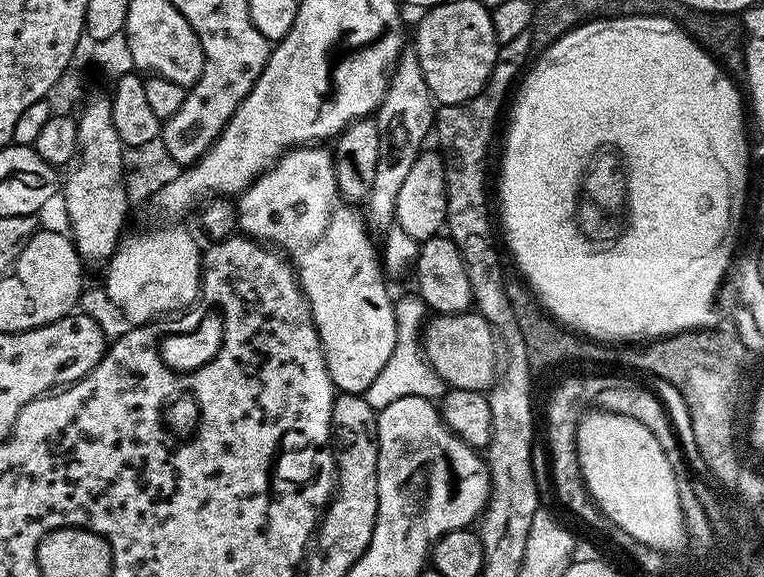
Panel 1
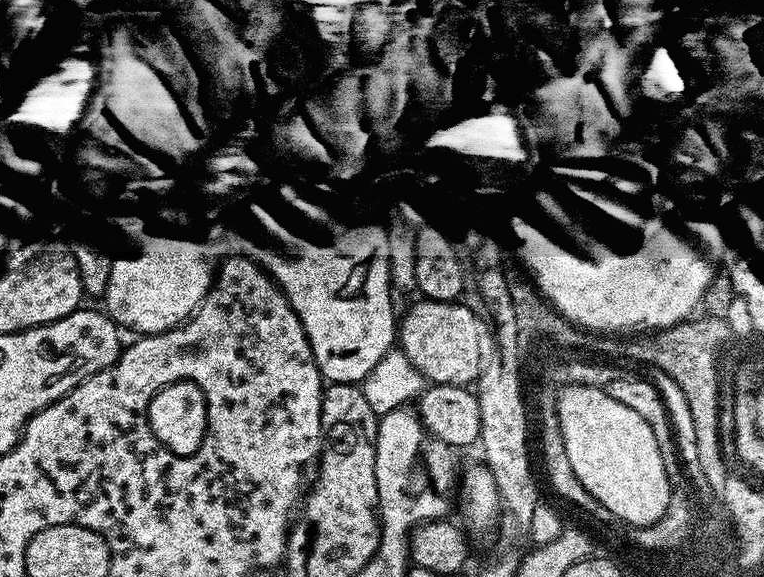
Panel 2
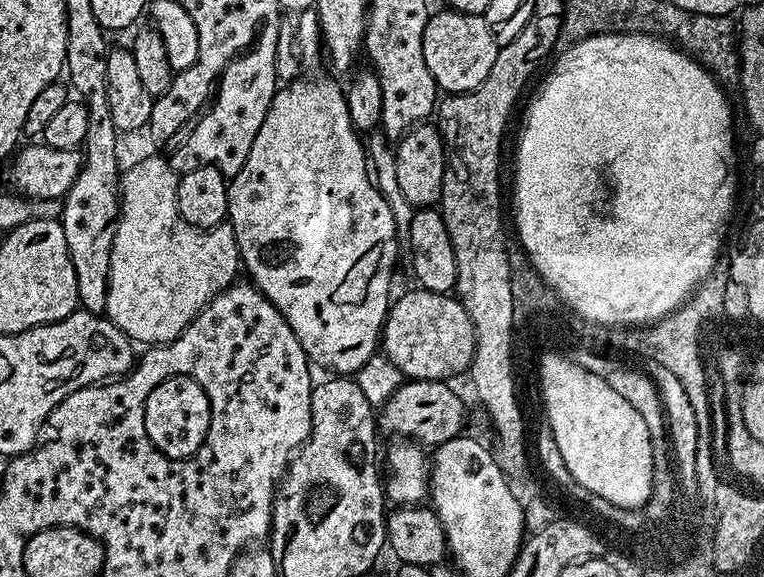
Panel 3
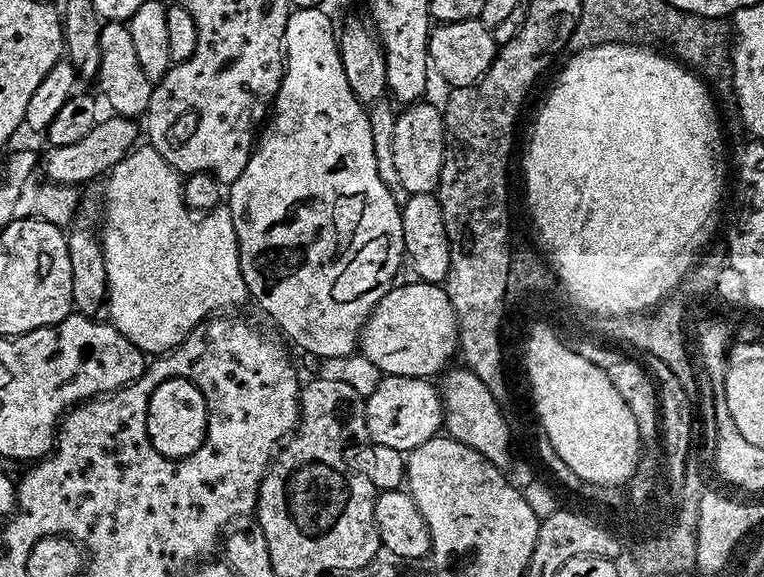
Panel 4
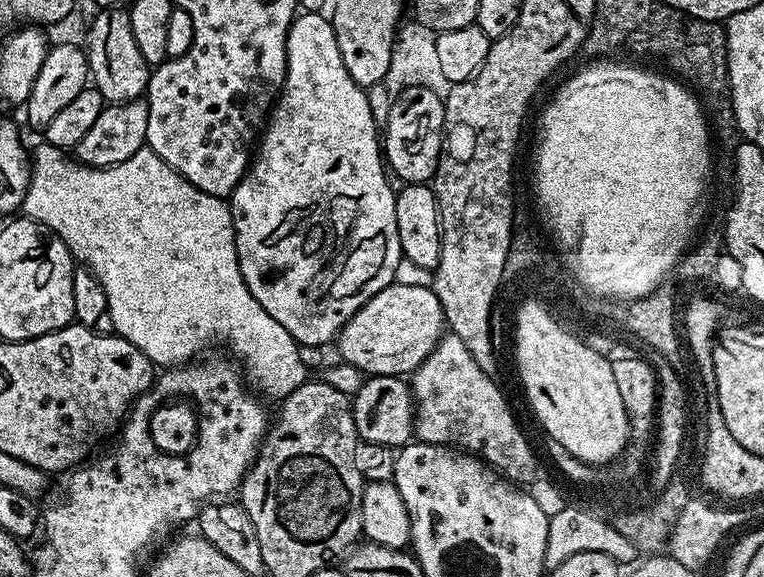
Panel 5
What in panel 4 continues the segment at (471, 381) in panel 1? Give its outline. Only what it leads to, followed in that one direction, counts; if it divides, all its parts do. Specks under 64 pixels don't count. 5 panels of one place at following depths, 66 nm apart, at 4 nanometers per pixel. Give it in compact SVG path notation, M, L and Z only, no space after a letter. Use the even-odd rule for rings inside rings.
M397 283L374 306L360 331L359 355L370 358L384 376L432 378L453 363L460 346L460 327L454 306L438 284Z

